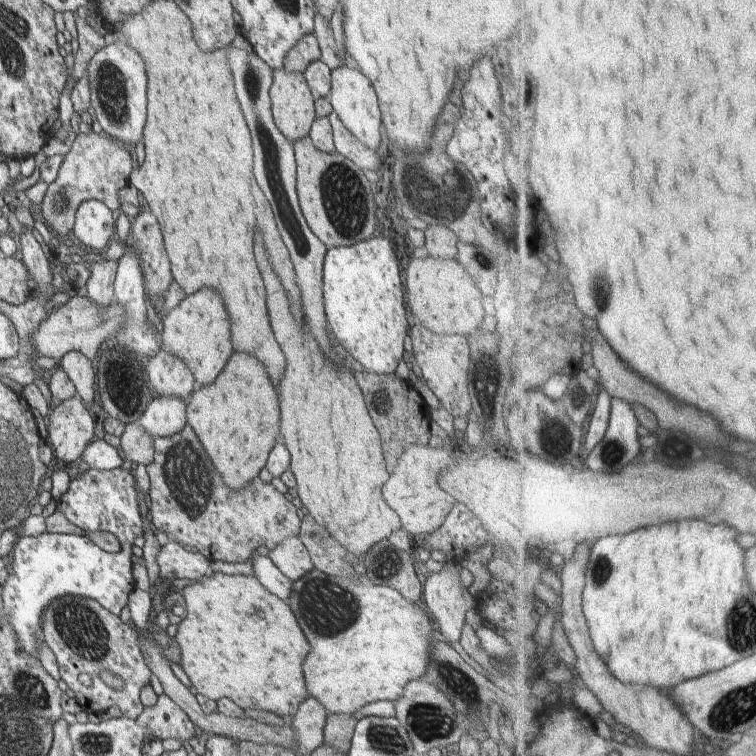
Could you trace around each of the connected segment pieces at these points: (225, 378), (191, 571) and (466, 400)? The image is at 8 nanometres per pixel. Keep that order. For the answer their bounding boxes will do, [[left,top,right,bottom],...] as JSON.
[[187,354,278,491],[156,541,210,586],[409,321,472,418]]

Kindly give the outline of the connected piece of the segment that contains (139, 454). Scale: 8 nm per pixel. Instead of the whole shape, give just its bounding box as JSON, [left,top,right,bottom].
[120,422,154,466]

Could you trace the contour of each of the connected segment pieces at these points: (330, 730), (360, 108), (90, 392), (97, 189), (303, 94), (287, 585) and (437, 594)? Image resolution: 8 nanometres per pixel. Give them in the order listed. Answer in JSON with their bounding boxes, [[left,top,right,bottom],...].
[[323,714,358,753],[328,64,381,150],[61,351,96,408],[35,132,132,240],[269,68,316,144],[250,556,292,602],[422,562,477,642]]

